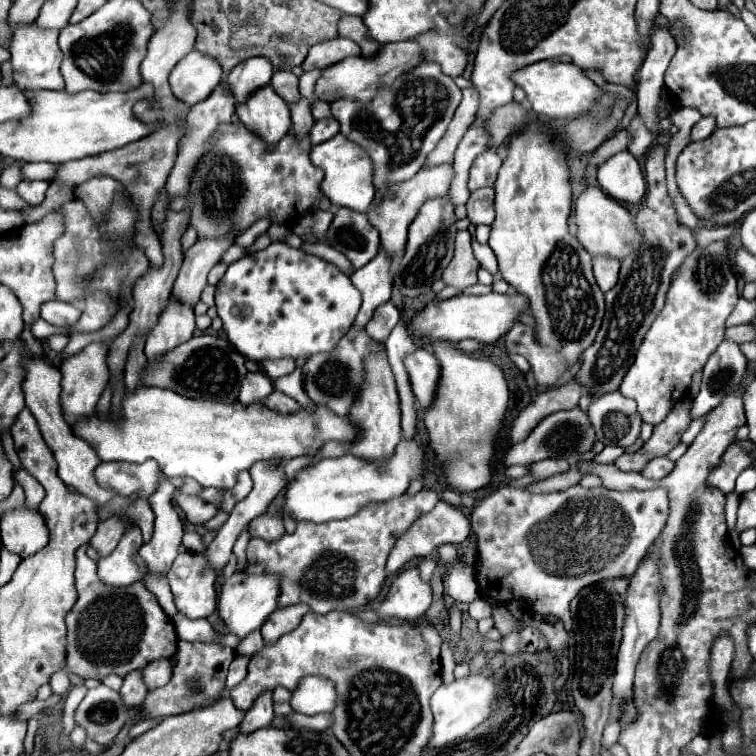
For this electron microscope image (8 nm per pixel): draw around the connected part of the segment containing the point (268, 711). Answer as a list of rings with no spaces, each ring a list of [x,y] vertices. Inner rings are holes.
[[[264,693],[260,695],[260,699],[254,701],[254,705],[246,711],[244,721],[238,725],[238,733],[252,733],[256,729],[268,727],[274,719],[274,711],[272,711],[272,693]]]

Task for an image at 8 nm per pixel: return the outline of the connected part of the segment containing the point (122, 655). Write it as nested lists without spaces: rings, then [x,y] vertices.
[[[84,543],[76,551],[76,589],[78,589],[78,601],[72,607],[72,611],[66,617],[68,625],[68,661],[66,667],[70,673],[82,677],[82,679],[104,679],[110,673],[116,673],[120,677],[126,677],[130,671],[142,669],[152,661],[158,659],[170,659],[176,655],[178,637],[172,619],[162,611],[156,597],[144,587],[142,581],[136,581],[128,587],[112,587],[98,579],[96,575],[96,561],[92,561],[86,555],[86,549],[90,543]]]

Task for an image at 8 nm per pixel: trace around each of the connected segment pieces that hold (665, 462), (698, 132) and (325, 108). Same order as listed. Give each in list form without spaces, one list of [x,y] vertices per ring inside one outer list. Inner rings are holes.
[[[656,457],[652,459],[644,469],[642,469],[642,475],[646,479],[654,479],[654,481],[660,481],[668,475],[668,471],[674,469],[674,463],[668,459],[668,457]]]
[[[702,117],[702,119],[692,127],[690,139],[692,139],[692,141],[702,141],[702,139],[706,139],[708,135],[712,135],[714,129],[716,129],[716,123],[712,123],[712,117]]]
[[[318,101],[318,103],[314,103],[314,105],[312,105],[312,115],[314,115],[314,119],[316,119],[316,121],[318,121],[318,119],[332,117],[330,103],[326,103],[326,101]]]

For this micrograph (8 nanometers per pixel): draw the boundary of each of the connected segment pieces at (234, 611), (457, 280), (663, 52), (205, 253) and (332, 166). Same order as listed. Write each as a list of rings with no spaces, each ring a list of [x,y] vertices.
[[[234,573],[222,587],[220,599],[218,599],[218,613],[224,625],[228,627],[228,633],[236,635],[238,639],[244,639],[250,631],[260,629],[264,621],[276,611],[276,597],[278,597],[280,577],[278,575],[240,575]]]
[[[458,231],[456,235],[456,251],[450,261],[450,265],[442,273],[442,281],[448,287],[454,287],[458,291],[464,291],[466,287],[472,287],[478,283],[478,269],[480,263],[472,253],[472,237],[468,231]]]
[[[656,27],[652,35],[652,47],[646,55],[646,61],[640,69],[640,83],[638,83],[638,109],[642,119],[646,121],[648,129],[658,135],[656,127],[656,103],[660,99],[660,91],[664,87],[664,71],[670,59],[676,53],[676,41],[666,27]]]
[[[224,235],[224,239],[200,239],[186,253],[174,283],[172,295],[190,307],[200,301],[200,293],[206,287],[208,271],[218,263],[222,253],[234,243],[236,235]]]
[[[338,133],[330,141],[324,141],[324,145],[314,145],[310,159],[314,165],[324,169],[324,181],[320,187],[322,193],[336,207],[348,207],[358,213],[368,213],[374,199],[374,185],[372,185],[374,171],[372,171],[372,159],[360,145],[344,139],[344,135]]]

